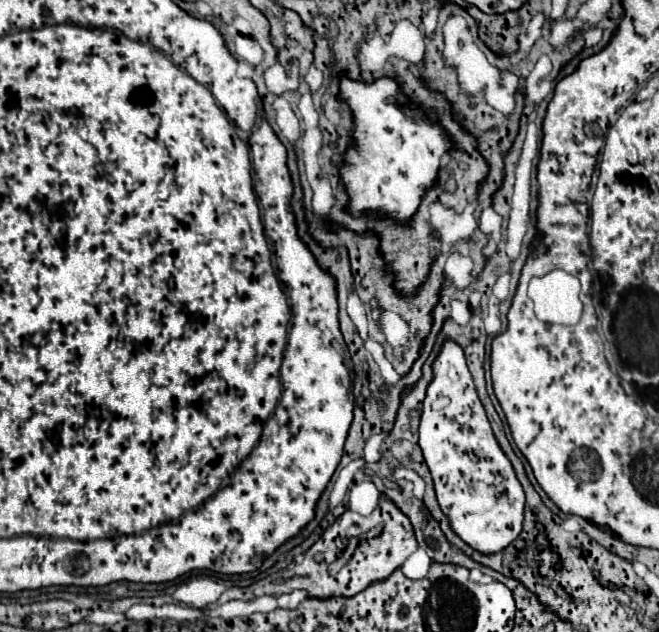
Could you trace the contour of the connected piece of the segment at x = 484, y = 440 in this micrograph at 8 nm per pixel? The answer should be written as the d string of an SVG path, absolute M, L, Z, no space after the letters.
M446 341L442 345L440 355L436 357L434 365L434 379L428 385L426 399L424 399L424 411L420 421L420 449L424 455L424 461L432 473L436 499L440 503L442 513L448 517L452 531L472 549L484 555L494 555L504 551L522 531L524 521L524 491L520 481L516 479L516 473L500 449L498 441L494 439L494 433L490 429L490 423L486 419L484 407L476 395L472 375L466 367L464 351L452 343Z

